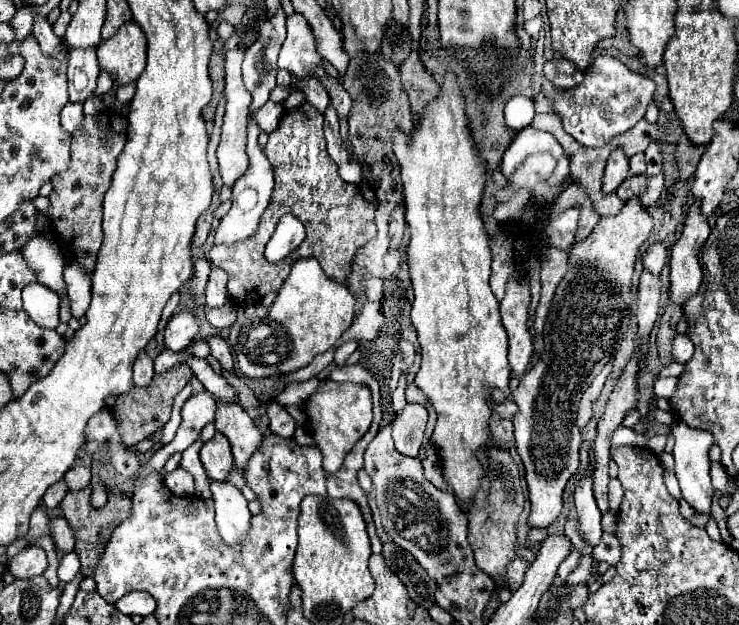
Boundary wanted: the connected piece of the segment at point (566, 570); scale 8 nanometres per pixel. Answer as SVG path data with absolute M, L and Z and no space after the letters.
M573 550L573 554L569 554L569 558L565 558L563 562L561 562L561 566L559 566L559 576L565 580L577 566L579 566L579 550Z

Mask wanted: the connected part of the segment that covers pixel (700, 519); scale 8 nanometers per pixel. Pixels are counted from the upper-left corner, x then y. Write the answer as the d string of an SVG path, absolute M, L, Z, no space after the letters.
M679 500L679 504L681 504L681 514L683 514L683 518L685 518L689 524L693 524L693 526L697 526L697 528L705 528L705 524L707 524L707 520L709 520L709 514L695 514L695 512L687 506L687 502L683 502L683 500Z

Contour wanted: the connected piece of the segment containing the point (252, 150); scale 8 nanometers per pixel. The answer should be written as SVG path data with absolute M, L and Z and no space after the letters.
M249 118L249 130L247 130L247 156L249 156L249 168L247 172L233 184L233 206L229 208L229 212L221 218L217 230L215 230L215 244L233 244L239 242L247 236L251 236L259 224L259 218L263 214L263 210L269 204L271 198L271 190L273 190L273 168L267 162L263 150L257 144L257 136L259 136L259 128L251 122Z

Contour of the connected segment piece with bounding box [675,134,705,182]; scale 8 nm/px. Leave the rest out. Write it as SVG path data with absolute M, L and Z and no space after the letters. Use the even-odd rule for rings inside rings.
M685 134L679 138L677 150L675 150L675 160L677 160L681 182L687 182L689 178L693 178L703 152L705 152L705 146L691 146L691 142L687 142Z

